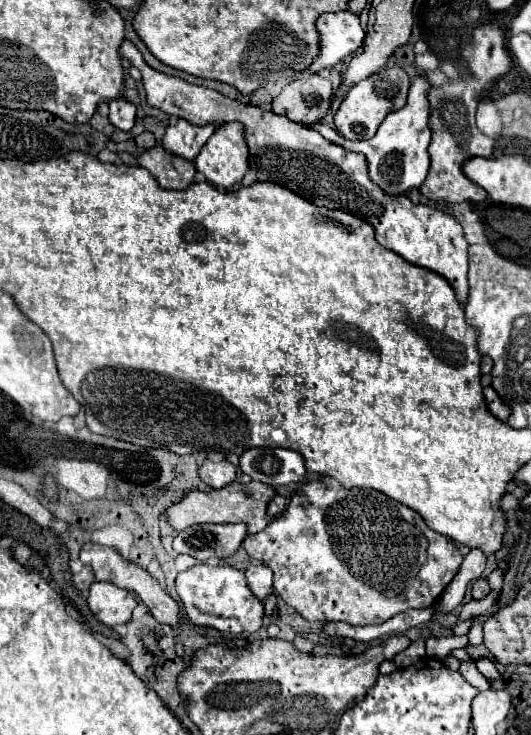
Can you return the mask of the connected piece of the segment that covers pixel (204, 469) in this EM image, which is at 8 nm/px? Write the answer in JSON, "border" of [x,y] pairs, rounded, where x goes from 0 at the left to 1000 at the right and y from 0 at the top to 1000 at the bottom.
{"border":[[[386,624],[382,633],[375,635],[375,649],[382,657],[390,657],[401,665],[424,663],[446,652],[446,635],[435,633],[431,627],[394,627]]]}

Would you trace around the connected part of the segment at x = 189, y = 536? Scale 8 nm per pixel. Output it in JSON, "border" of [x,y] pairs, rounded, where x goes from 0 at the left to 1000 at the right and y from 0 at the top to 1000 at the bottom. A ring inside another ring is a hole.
{"border":[[[458,712],[443,714],[363,714],[333,725],[326,733],[326,747],[333,752],[360,755],[375,763],[420,761],[439,755],[458,733],[465,731],[465,717]]]}

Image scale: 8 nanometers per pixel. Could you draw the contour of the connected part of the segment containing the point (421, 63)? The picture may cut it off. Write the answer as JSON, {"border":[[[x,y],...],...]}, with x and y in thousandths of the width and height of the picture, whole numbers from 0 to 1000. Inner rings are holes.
{"border":[[[812,69],[785,75],[785,78],[782,78],[782,86],[785,86],[785,91],[793,91],[793,94],[823,94],[823,91],[827,91],[827,80],[823,80],[819,72],[812,72]]]}

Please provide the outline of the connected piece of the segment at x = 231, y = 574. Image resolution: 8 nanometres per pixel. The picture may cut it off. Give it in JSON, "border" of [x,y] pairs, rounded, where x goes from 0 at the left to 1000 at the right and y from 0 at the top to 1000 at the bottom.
{"border":[[[363,769],[333,782],[333,810],[348,826],[352,842],[382,856],[405,856],[416,861],[480,861],[495,850],[499,826],[465,796],[461,780],[435,769]]]}

